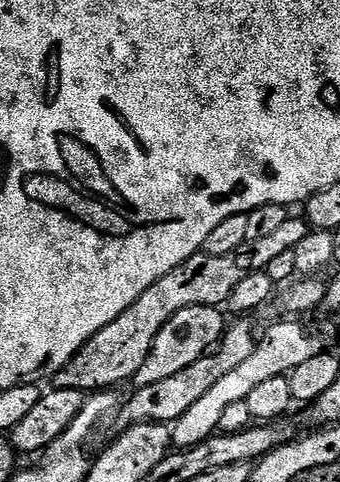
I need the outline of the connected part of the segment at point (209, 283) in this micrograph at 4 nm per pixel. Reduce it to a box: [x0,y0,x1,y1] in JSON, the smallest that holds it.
[52,219,308,391]

